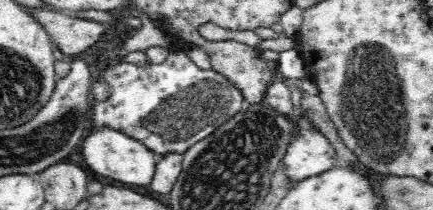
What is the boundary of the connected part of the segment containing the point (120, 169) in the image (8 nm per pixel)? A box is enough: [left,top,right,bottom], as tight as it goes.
[82,126,159,186]

